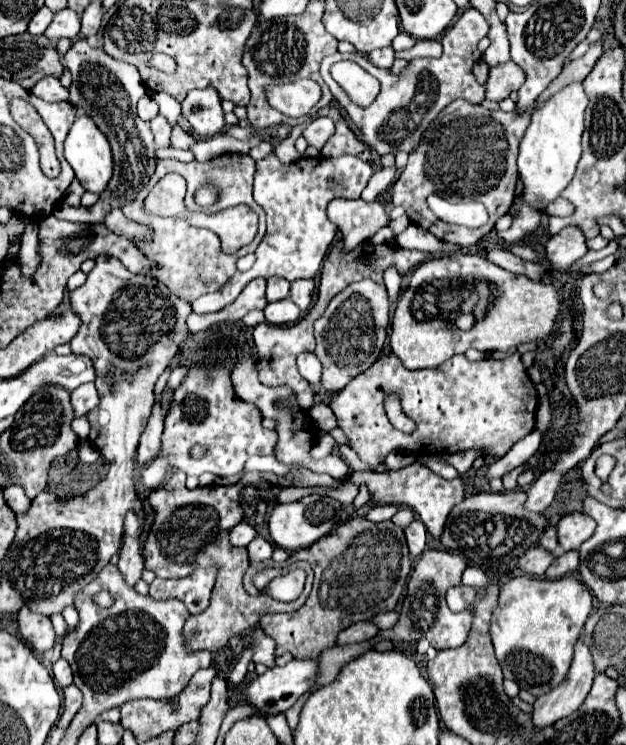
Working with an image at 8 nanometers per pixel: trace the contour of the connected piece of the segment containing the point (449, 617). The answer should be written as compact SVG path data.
M427 549L421 559L417 561L417 567L413 569L409 583L407 583L407 597L401 607L401 617L395 627L379 631L375 641L387 639L393 643L411 643L419 639L427 639L437 651L459 647L465 643L467 633L471 629L471 611L453 613L445 603L445 593L449 587L455 587L461 583L461 575L467 568L467 561L461 553L447 553L439 549Z

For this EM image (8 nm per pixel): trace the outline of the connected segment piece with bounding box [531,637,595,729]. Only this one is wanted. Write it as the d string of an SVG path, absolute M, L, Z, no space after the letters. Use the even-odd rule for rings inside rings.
M581 637L575 645L575 657L565 685L559 685L557 689L553 689L553 693L537 697L537 701L533 703L531 721L535 729L545 729L555 721L575 713L591 689L593 677L595 675L593 675L591 651Z

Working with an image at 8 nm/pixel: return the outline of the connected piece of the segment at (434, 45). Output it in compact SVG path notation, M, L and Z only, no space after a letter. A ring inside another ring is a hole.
M437 39L433 41L417 41L413 49L397 53L397 57L403 57L407 61L417 59L417 57L441 57L441 43Z

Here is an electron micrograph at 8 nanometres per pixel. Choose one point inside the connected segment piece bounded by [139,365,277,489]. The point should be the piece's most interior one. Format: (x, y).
(206, 412)

